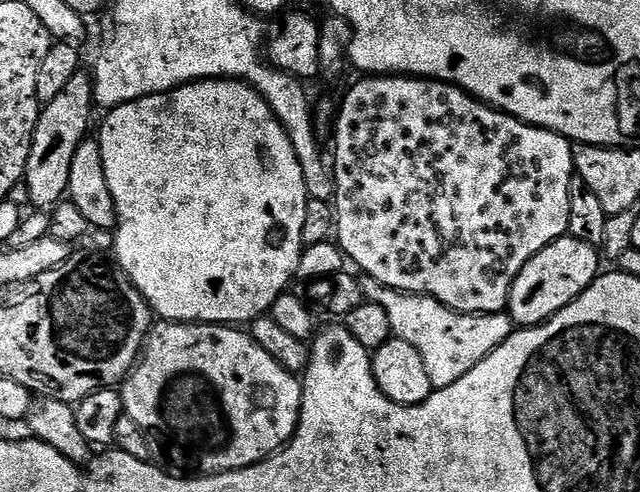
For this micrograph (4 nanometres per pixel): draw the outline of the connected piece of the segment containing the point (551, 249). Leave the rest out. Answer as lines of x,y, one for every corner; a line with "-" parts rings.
567,235
544,247
544,251
532,255
532,259
524,263
520,275
516,275
510,288
510,320
518,327
543,325
545,321
550,321
599,276
598,253
595,246
580,243
580,239

